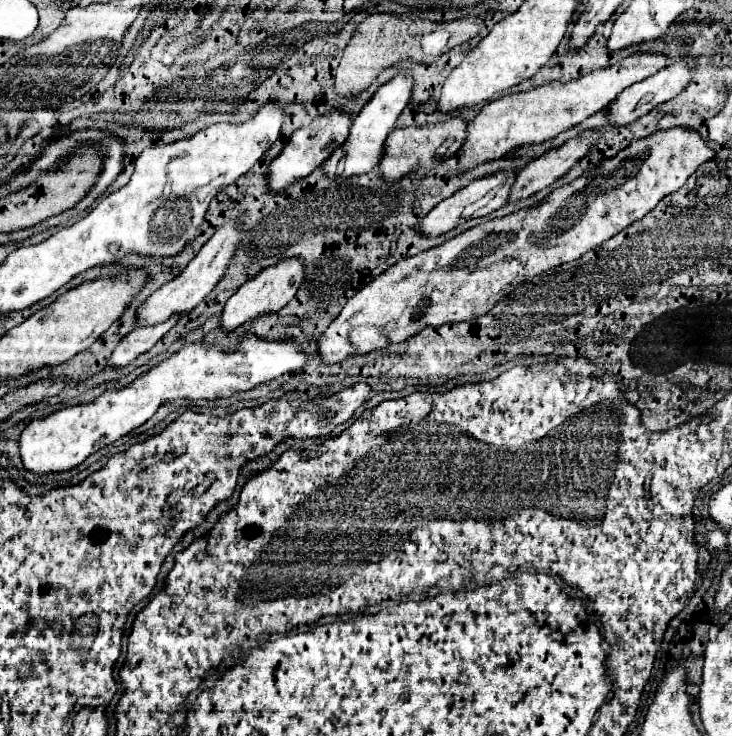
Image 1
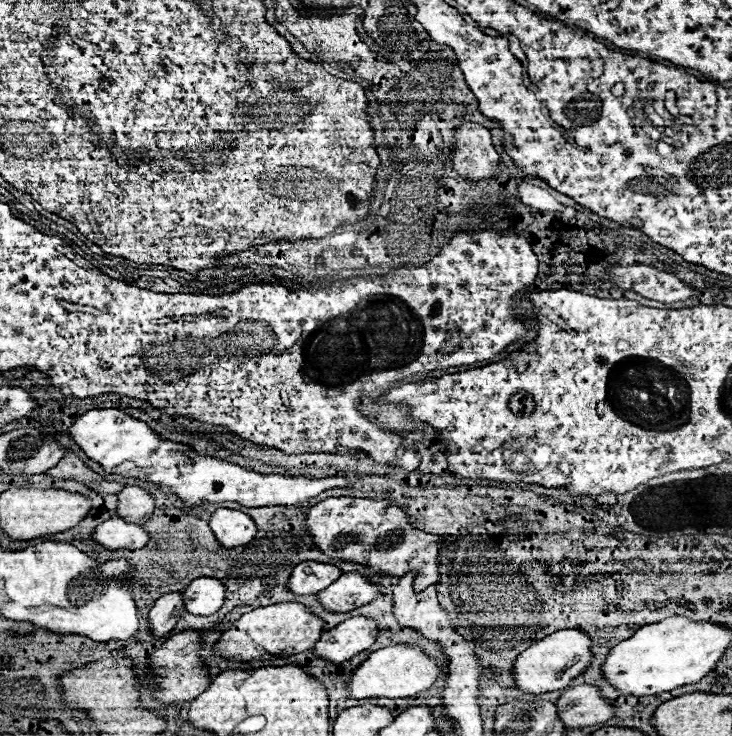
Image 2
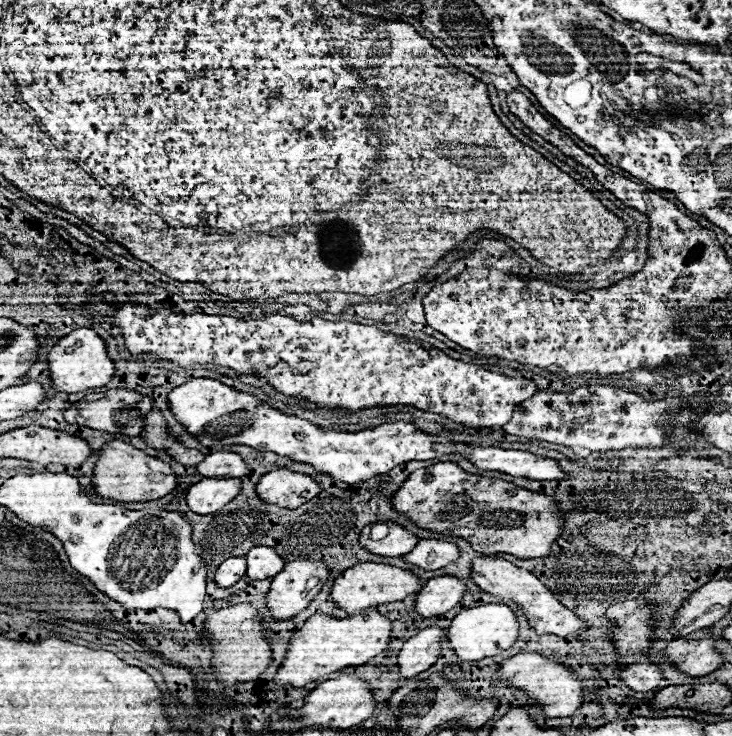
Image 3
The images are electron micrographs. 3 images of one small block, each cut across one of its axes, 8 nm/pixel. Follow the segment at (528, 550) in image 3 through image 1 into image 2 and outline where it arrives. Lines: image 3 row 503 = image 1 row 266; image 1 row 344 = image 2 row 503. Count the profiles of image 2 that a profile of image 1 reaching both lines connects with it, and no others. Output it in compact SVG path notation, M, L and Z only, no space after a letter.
M326 498L306 512L302 530L328 558L364 564L384 576L406 576L416 572L414 592L422 592L438 580L436 560L444 538L412 528L408 516L398 506L390 506L386 500Z

